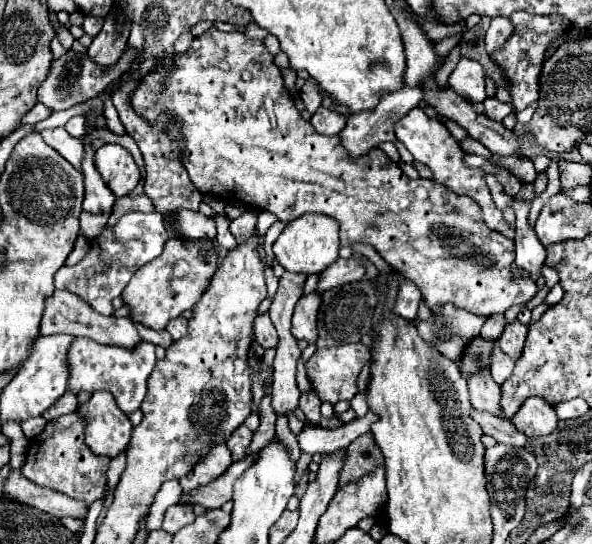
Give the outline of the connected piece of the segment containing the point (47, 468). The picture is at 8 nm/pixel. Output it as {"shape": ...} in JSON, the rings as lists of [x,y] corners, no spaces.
{"shape":[[[77,412],[59,416],[53,422],[47,422],[45,430],[31,442],[31,456],[21,468],[21,474],[39,486],[59,490],[71,498],[91,504],[99,500],[107,488],[105,472],[109,468],[109,458],[93,454],[85,446],[83,438],[83,418]]]}

